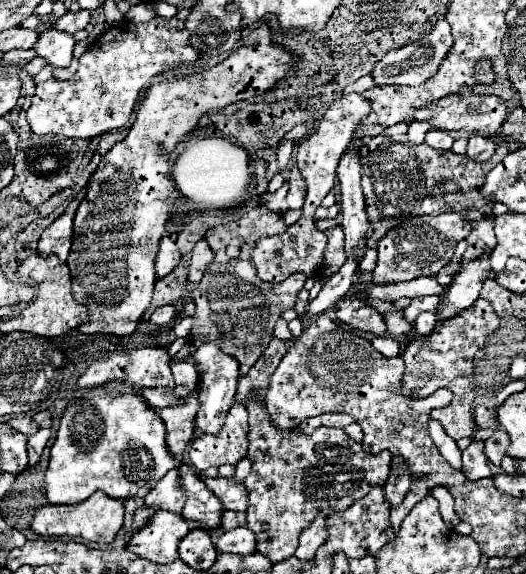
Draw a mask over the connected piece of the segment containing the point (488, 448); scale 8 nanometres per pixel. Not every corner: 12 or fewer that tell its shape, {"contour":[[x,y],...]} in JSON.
{"contour":[[500,427],[484,443],[484,455],[500,465],[510,437]]}

